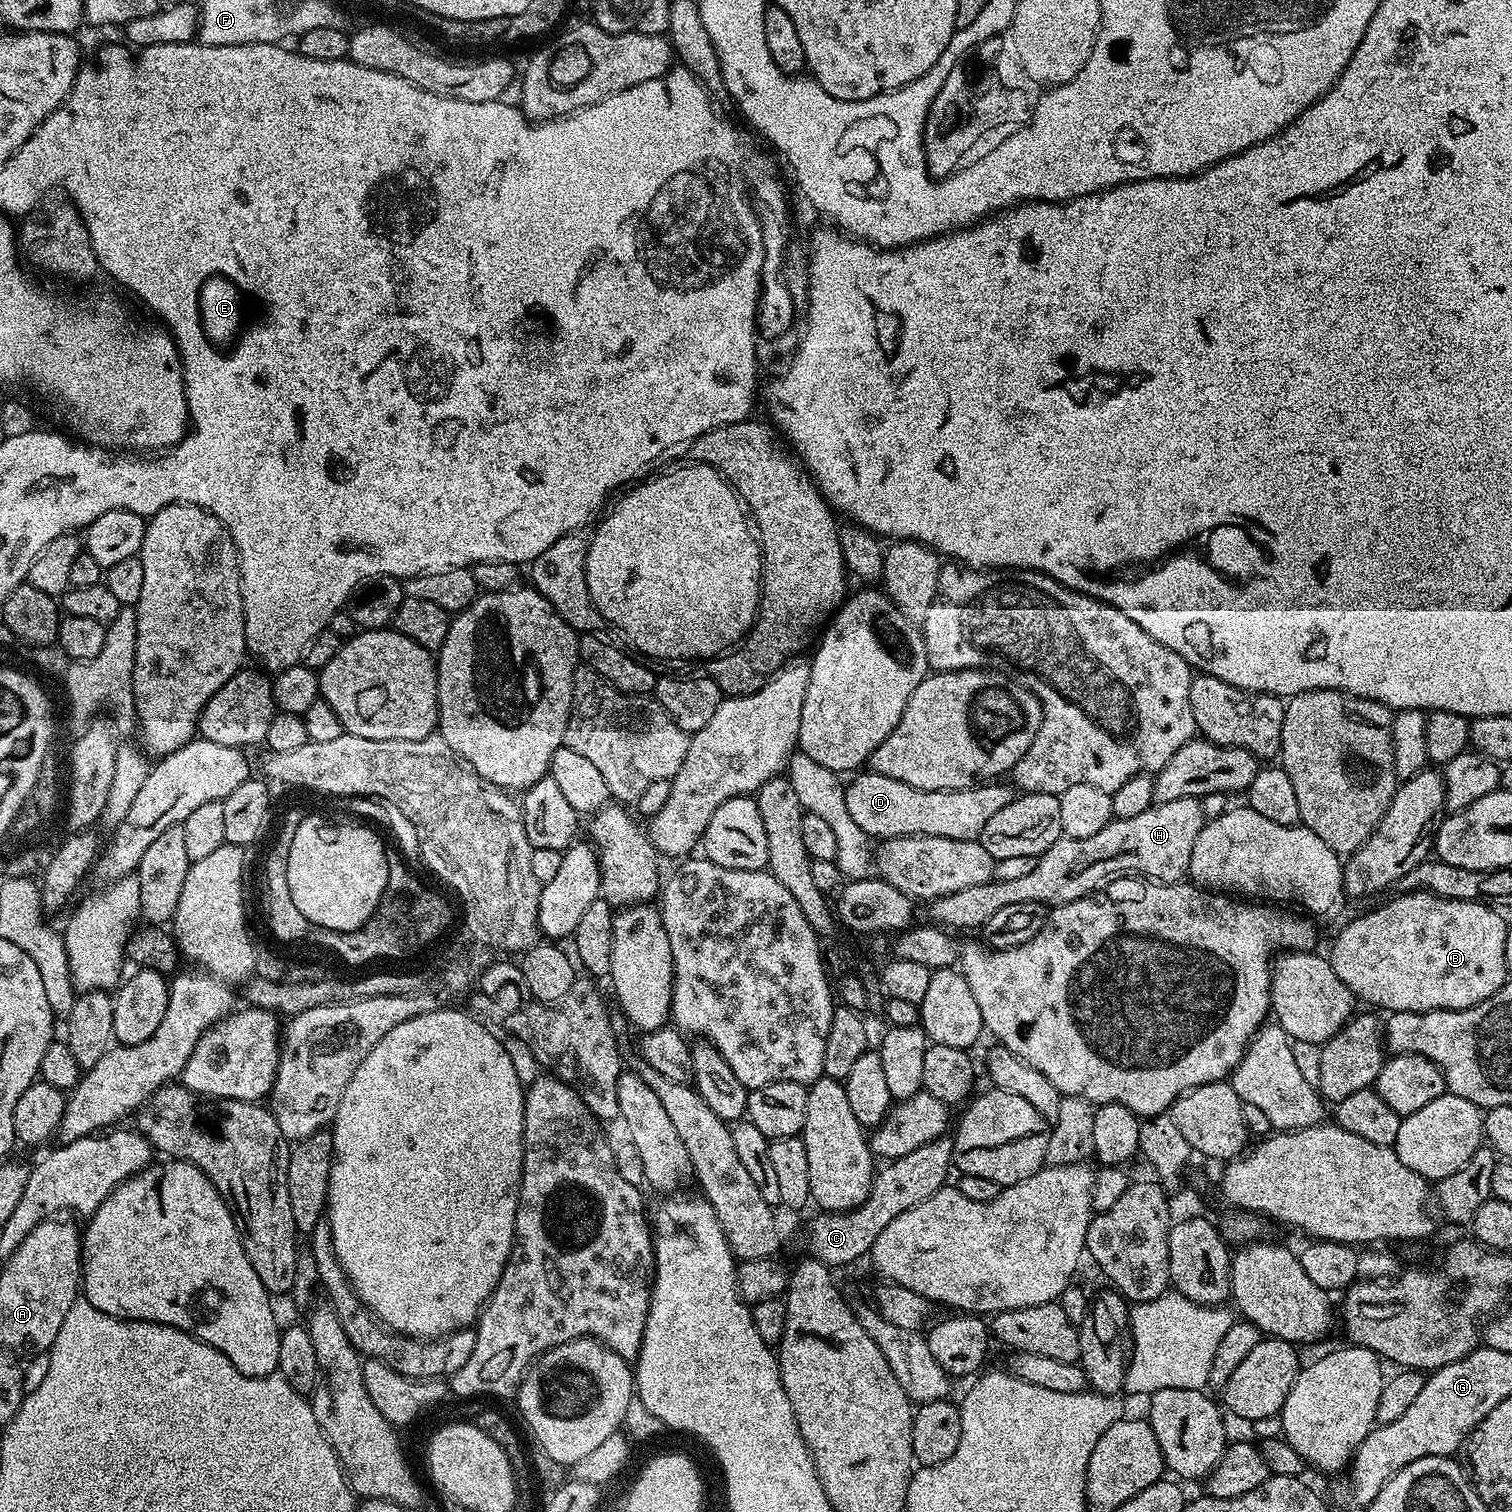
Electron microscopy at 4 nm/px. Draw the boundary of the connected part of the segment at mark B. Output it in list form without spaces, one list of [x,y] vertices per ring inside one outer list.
[[[1400,892],[1393,900],[1388,900],[1385,904],[1377,906],[1373,912],[1368,912],[1365,916],[1360,916],[1357,920],[1352,920],[1336,936],[1336,941],[1332,944],[1330,959],[1334,974],[1341,982],[1347,986],[1357,1001],[1365,1000],[1368,1004],[1373,1004],[1376,1008],[1385,1008],[1385,1013],[1393,1012],[1429,1012],[1430,1010],[1466,1010],[1470,1006],[1478,1006],[1486,998],[1494,995],[1498,989],[1509,979],[1510,974],[1506,970],[1506,934],[1510,931],[1510,924],[1507,924],[1496,912],[1497,909],[1491,903],[1480,900],[1451,900],[1436,896],[1433,892]]]

